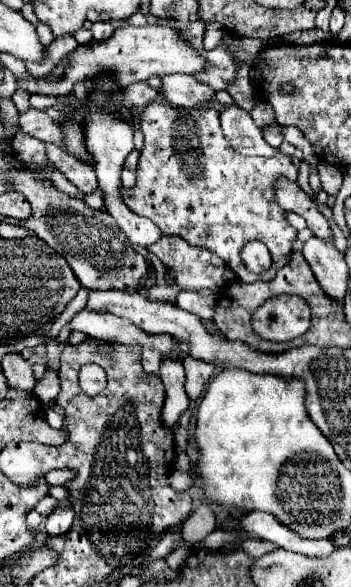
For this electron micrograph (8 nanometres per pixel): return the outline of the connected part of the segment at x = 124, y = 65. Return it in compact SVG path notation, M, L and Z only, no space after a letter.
M123 25L121 29L115 31L113 37L105 41L95 41L91 39L87 45L79 45L73 53L67 55L67 69L59 79L39 79L33 77L31 73L25 73L21 79L17 79L19 89L25 89L27 93L35 95L67 95L73 91L77 81L91 81L99 71L115 71L115 83L119 87L127 87L137 81L147 81L149 77L165 77L171 73L189 73L195 75L199 71L205 71L205 59L185 41L181 39L171 27L161 27L161 25L143 25L143 27L131 27Z

